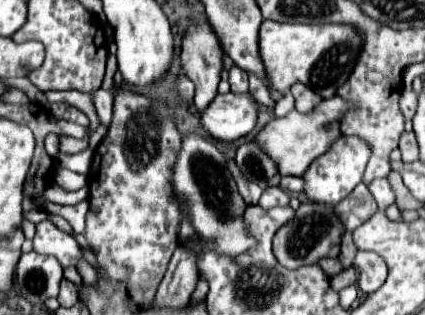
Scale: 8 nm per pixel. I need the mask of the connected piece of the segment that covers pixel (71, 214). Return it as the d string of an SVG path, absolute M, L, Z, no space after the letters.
M83 200L75 205L55 205L55 203L45 203L43 209L47 213L55 213L61 215L69 221L69 225L73 227L75 233L85 233L85 219L87 219L87 211L89 211L89 201Z

